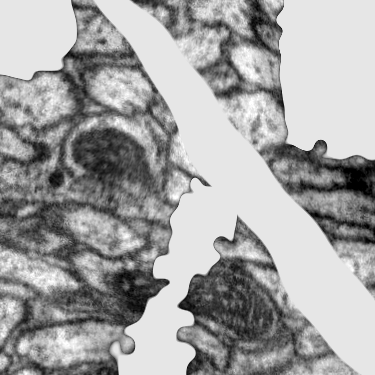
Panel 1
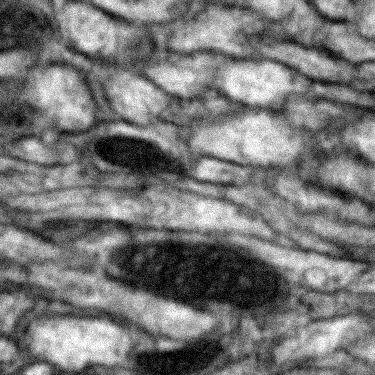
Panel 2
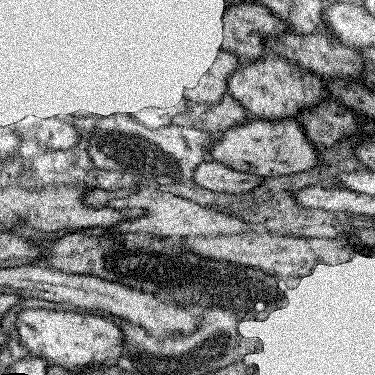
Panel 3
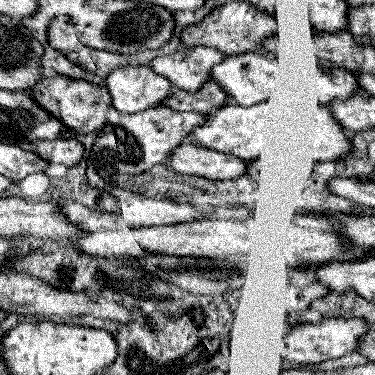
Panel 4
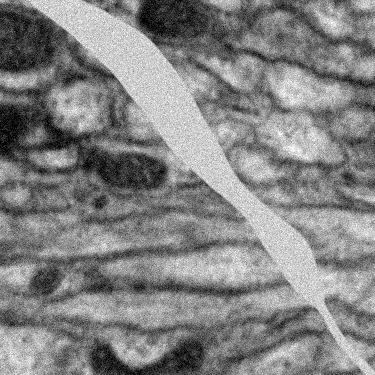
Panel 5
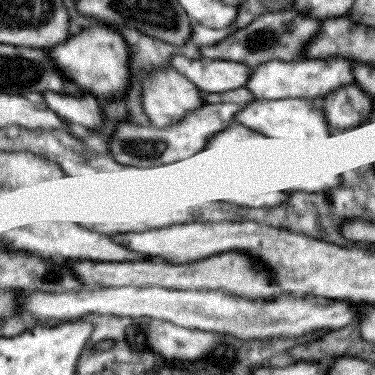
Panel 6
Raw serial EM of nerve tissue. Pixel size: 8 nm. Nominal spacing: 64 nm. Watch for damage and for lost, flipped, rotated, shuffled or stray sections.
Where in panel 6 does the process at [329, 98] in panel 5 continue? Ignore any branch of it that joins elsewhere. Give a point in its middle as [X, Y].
[275, 81]

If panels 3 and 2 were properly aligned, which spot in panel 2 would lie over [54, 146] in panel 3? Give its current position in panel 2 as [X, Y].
[62, 162]

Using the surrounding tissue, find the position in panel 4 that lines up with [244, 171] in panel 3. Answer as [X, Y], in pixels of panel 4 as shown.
[216, 152]

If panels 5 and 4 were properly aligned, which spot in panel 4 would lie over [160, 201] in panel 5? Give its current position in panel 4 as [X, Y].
[134, 177]

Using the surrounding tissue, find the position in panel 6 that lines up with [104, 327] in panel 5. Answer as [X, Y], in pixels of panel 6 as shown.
[139, 316]

